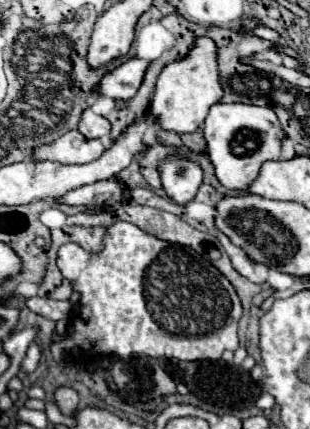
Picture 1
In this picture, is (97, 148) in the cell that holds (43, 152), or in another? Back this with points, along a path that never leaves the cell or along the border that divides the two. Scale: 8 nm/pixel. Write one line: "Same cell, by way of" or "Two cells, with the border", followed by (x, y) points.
Same cell, by way of (70, 152)

